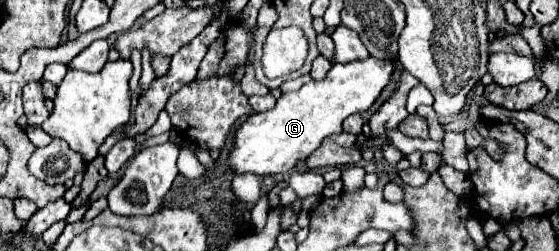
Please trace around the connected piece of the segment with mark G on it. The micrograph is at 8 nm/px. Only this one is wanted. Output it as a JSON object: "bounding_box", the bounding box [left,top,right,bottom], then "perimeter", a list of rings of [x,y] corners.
{"bounding_box":[228,59,392,177],"perimeter":[[[364,59],[352,63],[334,63],[322,81],[308,81],[294,93],[282,93],[276,107],[264,113],[254,113],[234,133],[234,143],[228,155],[228,169],[234,175],[254,173],[260,177],[288,173],[300,159],[308,159],[324,137],[342,131],[342,121],[352,113],[364,113],[388,85],[392,63],[380,59]]]}

